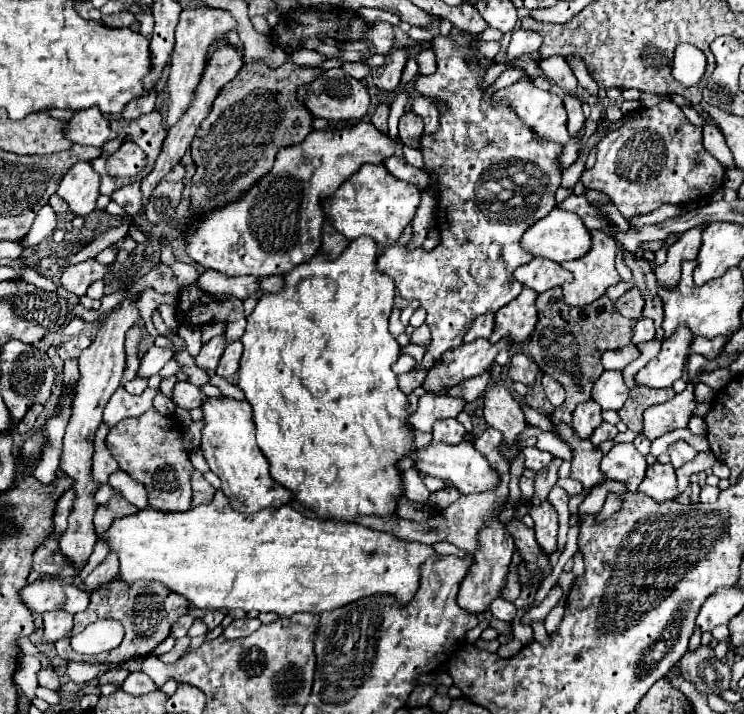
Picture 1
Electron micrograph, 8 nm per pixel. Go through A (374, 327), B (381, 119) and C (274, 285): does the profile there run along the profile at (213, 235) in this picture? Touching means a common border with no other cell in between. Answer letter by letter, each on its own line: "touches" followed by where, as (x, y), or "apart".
A: touches (300, 263)
B: touches (377, 128)
C: touches (270, 275)

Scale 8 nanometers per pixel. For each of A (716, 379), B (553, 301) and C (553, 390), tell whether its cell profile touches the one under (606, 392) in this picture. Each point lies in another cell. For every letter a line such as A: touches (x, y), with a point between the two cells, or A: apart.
A: apart
B: touches (595, 382)
C: apart

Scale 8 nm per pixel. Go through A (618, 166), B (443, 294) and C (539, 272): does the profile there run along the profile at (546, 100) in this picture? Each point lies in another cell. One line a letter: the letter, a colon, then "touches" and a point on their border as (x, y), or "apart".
A: apart
B: touches (524, 121)
C: apart

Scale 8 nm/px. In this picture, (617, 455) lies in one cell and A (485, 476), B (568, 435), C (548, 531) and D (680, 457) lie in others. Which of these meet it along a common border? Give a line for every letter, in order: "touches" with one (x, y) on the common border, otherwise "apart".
A: apart
B: touches (601, 468)
C: apart
D: apart

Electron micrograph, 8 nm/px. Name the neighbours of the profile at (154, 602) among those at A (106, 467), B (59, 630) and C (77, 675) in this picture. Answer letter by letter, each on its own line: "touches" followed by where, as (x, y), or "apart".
A: apart
B: touches (68, 633)
C: touches (78, 661)

